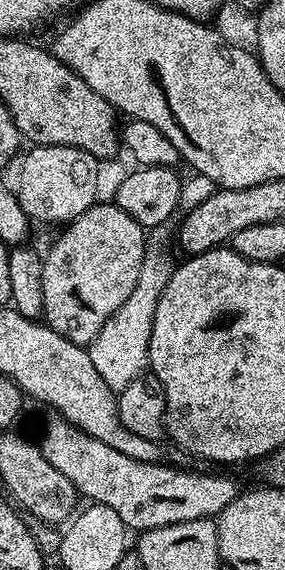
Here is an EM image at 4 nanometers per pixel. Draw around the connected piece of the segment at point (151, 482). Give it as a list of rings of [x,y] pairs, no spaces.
[[[55,417],[44,427],[44,432],[38,438],[40,452],[54,465],[60,473],[76,486],[77,492],[84,495],[93,504],[101,503],[109,506],[118,513],[125,526],[133,532],[139,533],[158,529],[162,525],[178,525],[182,521],[195,519],[212,519],[219,516],[230,501],[234,501],[238,494],[236,483],[228,475],[207,475],[204,471],[183,471],[183,466],[169,465],[167,462],[147,463],[134,461],[134,457],[126,457],[126,453],[118,453],[118,449],[110,449],[110,445],[102,445],[85,431],[72,426],[67,419]]]

